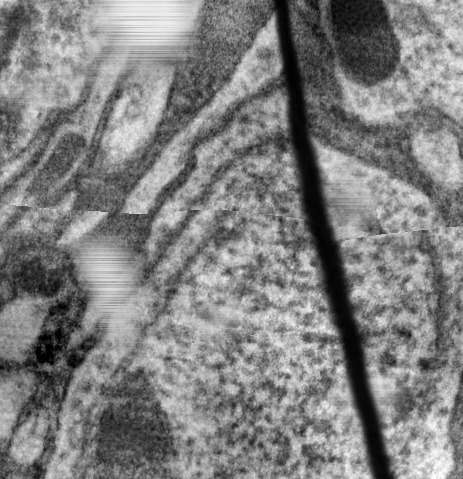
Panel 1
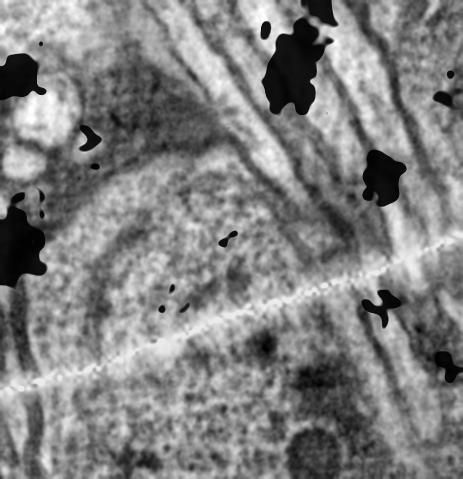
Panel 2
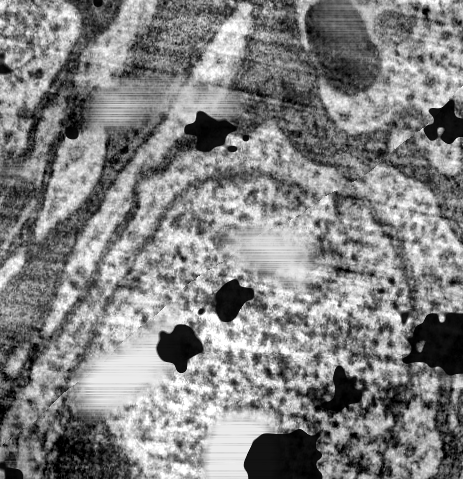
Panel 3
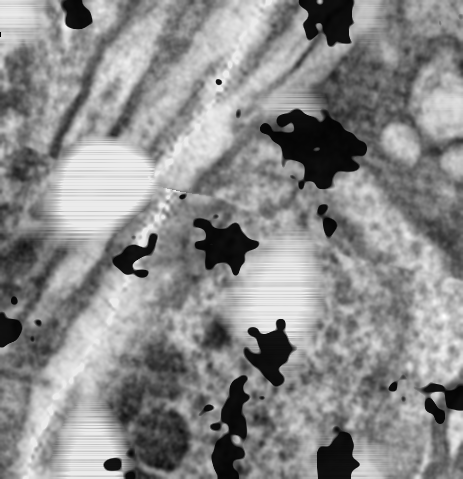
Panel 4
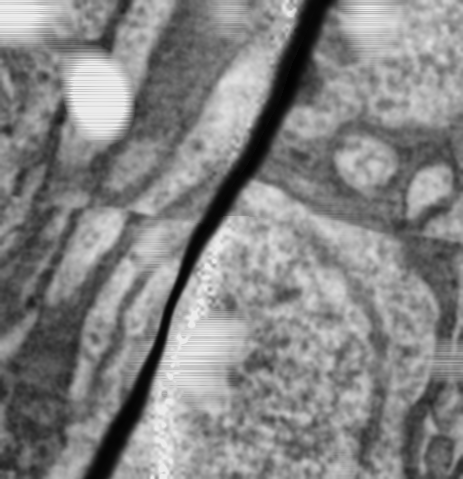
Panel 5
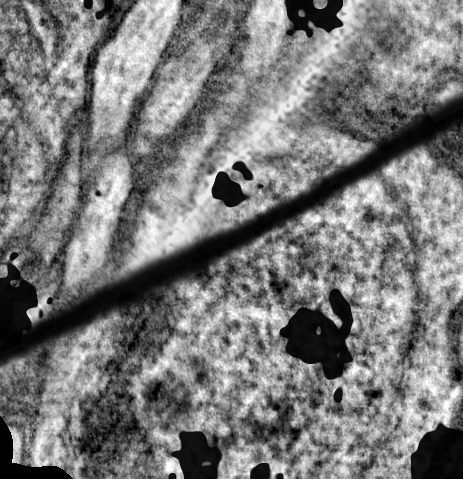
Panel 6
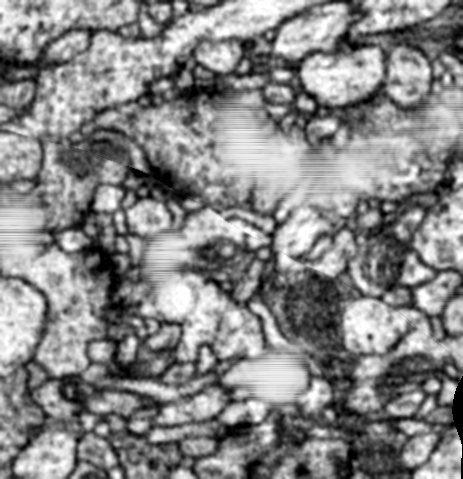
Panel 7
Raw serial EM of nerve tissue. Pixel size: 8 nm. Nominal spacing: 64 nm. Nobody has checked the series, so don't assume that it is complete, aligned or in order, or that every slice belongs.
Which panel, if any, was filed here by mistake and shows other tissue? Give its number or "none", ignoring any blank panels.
7

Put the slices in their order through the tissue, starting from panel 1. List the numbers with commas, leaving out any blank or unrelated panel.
1, 3, 5, 6, 2, 4

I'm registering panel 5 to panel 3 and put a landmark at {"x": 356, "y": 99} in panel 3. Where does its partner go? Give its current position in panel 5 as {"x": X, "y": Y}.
{"x": 300, "y": 115}

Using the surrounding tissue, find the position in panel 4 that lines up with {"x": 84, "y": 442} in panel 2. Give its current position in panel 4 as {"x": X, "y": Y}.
{"x": 390, "y": 439}

